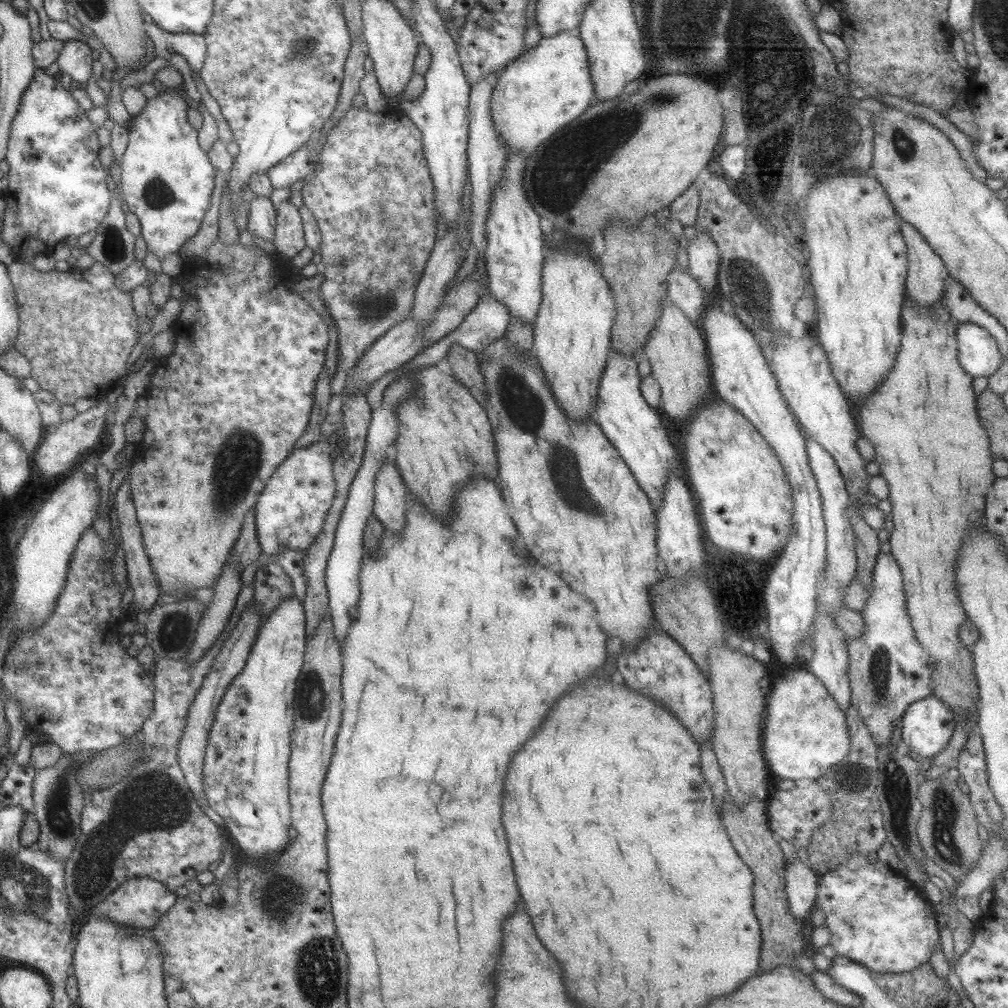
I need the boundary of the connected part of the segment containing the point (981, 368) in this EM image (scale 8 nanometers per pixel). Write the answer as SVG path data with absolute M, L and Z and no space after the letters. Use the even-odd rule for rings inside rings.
M972 322L956 326L958 361L972 378L991 376L1002 363L996 340L982 326Z

